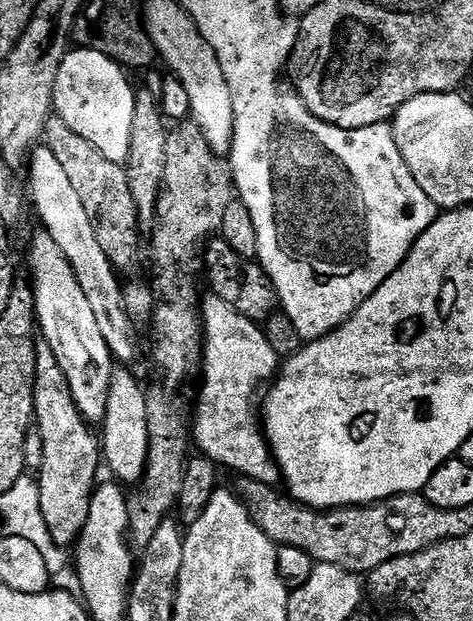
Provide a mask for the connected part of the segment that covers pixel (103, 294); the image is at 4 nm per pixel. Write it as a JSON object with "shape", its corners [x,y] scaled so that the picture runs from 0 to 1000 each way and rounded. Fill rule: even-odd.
{"shape":[[[97,232],[78,233],[66,243],[63,259],[55,267],[57,280],[68,290],[68,322],[76,329],[76,338],[85,343],[87,354],[93,356],[91,369],[131,399],[140,419],[148,419],[156,438],[165,444],[165,454],[173,457],[173,467],[182,470],[182,480],[190,483],[190,491],[199,496],[199,509],[207,509],[207,528],[216,528],[216,541],[224,541],[224,554],[233,560],[239,578],[254,586],[279,586],[271,583],[279,583],[288,576],[288,551],[279,546],[277,535],[271,533],[275,514],[262,496],[258,454],[245,449],[249,446],[245,430],[237,427],[224,406],[216,406],[216,393],[207,393],[199,361],[190,354],[190,348],[182,348],[182,335],[173,330],[173,320],[165,317],[156,296],[148,296],[148,288],[140,285],[140,275],[131,272],[131,264],[123,264],[114,245],[106,245],[106,238]]]}

